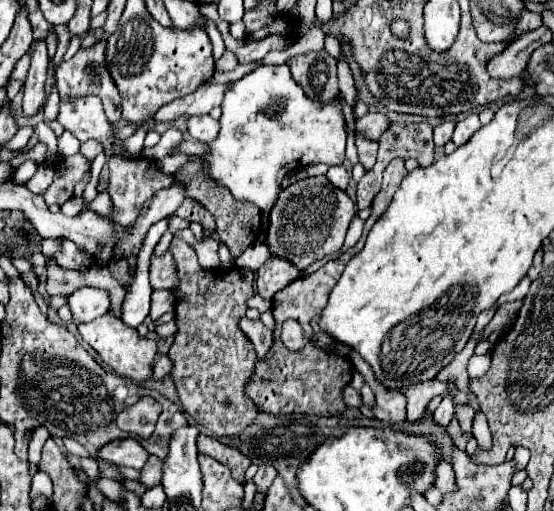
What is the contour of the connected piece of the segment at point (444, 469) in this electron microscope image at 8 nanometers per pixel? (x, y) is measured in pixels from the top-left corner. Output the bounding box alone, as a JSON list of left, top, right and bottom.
[435,458,454,494]

